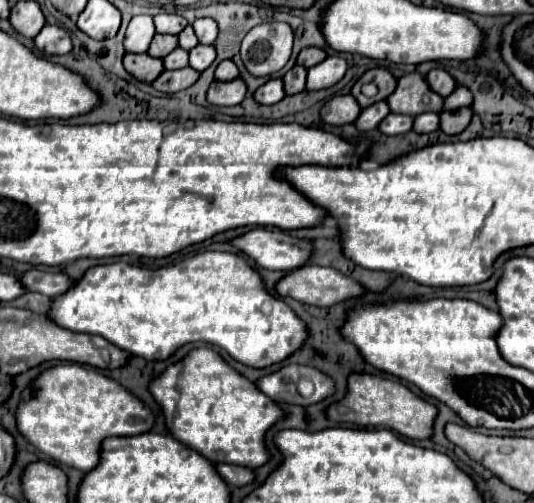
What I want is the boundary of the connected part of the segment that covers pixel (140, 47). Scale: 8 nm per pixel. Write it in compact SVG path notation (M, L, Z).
M135 16L135 18L131 18L127 32L125 32L125 50L127 52L147 52L153 36L155 36L153 18Z

